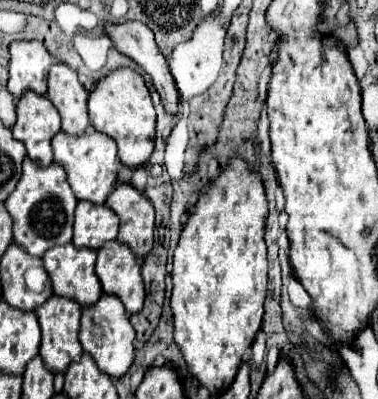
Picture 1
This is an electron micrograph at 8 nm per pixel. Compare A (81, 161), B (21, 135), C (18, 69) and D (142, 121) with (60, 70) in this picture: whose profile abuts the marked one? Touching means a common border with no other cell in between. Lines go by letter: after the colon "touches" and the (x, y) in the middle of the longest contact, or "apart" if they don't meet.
A: touches (73, 134)
B: touches (57, 111)
C: touches (47, 78)
D: touches (87, 110)

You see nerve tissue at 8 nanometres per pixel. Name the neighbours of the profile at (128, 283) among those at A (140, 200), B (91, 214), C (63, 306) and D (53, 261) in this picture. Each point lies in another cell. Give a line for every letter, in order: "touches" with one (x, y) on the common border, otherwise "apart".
A: touches (129, 249)
B: touches (105, 243)
C: apart
D: touches (95, 273)

